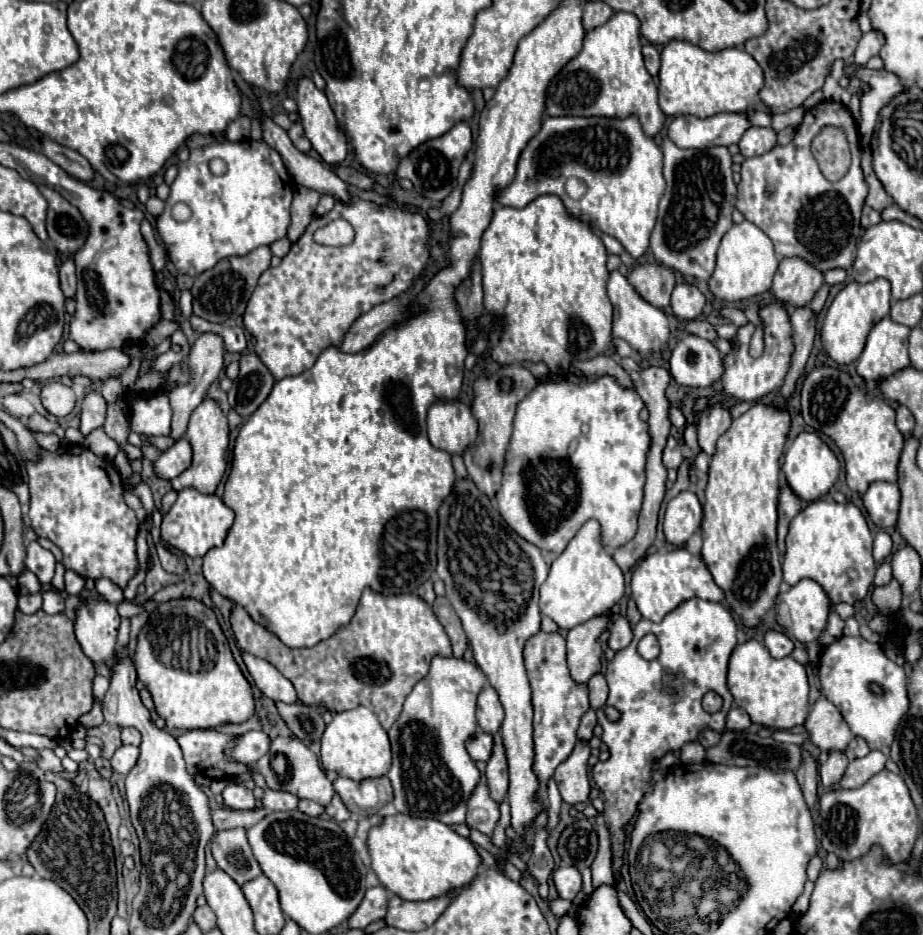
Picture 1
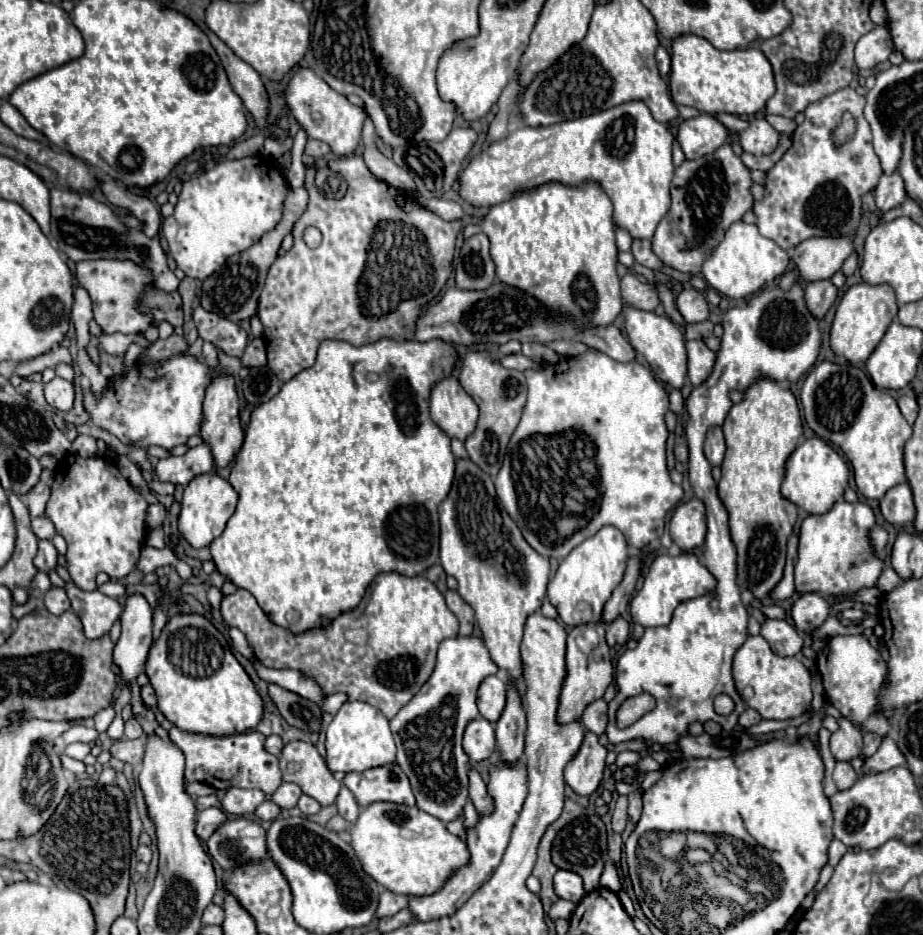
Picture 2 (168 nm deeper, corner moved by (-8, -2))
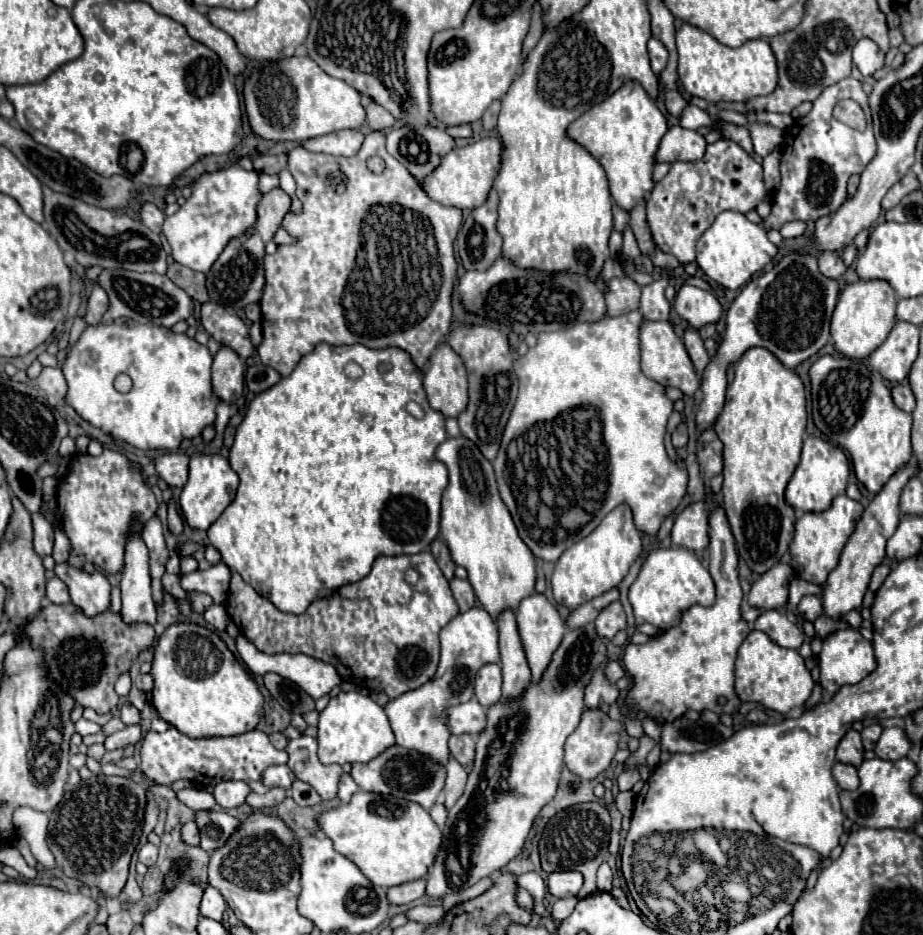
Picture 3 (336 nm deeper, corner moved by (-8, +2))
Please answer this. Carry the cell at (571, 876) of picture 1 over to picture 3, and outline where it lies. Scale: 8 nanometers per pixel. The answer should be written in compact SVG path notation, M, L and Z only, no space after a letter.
M575 870L567 872L551 872L547 880L547 888L555 898L567 898L567 896L577 896L577 892L583 886L583 876Z

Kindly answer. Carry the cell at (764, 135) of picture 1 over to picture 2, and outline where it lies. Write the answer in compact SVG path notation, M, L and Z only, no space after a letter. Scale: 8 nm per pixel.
M763 118L751 120L749 126L739 134L739 142L745 152L763 156L771 154L779 144L779 132Z

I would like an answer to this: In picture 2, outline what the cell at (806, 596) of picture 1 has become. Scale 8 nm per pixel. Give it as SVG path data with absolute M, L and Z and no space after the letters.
M815 592L799 596L799 600L793 604L791 610L795 626L803 632L813 632L827 620L827 616L829 616L829 602Z

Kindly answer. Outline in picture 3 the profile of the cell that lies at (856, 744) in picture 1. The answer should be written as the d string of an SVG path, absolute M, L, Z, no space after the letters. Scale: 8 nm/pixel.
M871 724L871 726L867 726L867 728L863 728L861 730L861 736L863 736L863 742L865 742L865 746L871 750L871 746L879 740L879 736L881 736L881 732L883 732L883 728L879 726L879 724Z

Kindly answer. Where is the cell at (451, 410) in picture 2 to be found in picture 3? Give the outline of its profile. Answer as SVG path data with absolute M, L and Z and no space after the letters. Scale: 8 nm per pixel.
M439 344L429 358L423 386L431 408L445 418L457 418L467 408L467 372L447 344Z

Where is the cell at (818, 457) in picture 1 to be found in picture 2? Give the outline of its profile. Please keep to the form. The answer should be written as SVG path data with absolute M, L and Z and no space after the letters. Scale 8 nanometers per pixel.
M813 436L799 444L791 458L787 460L787 472L781 486L783 496L795 506L803 508L809 514L825 514L831 506L843 498L843 490L849 482L847 462L819 436Z

